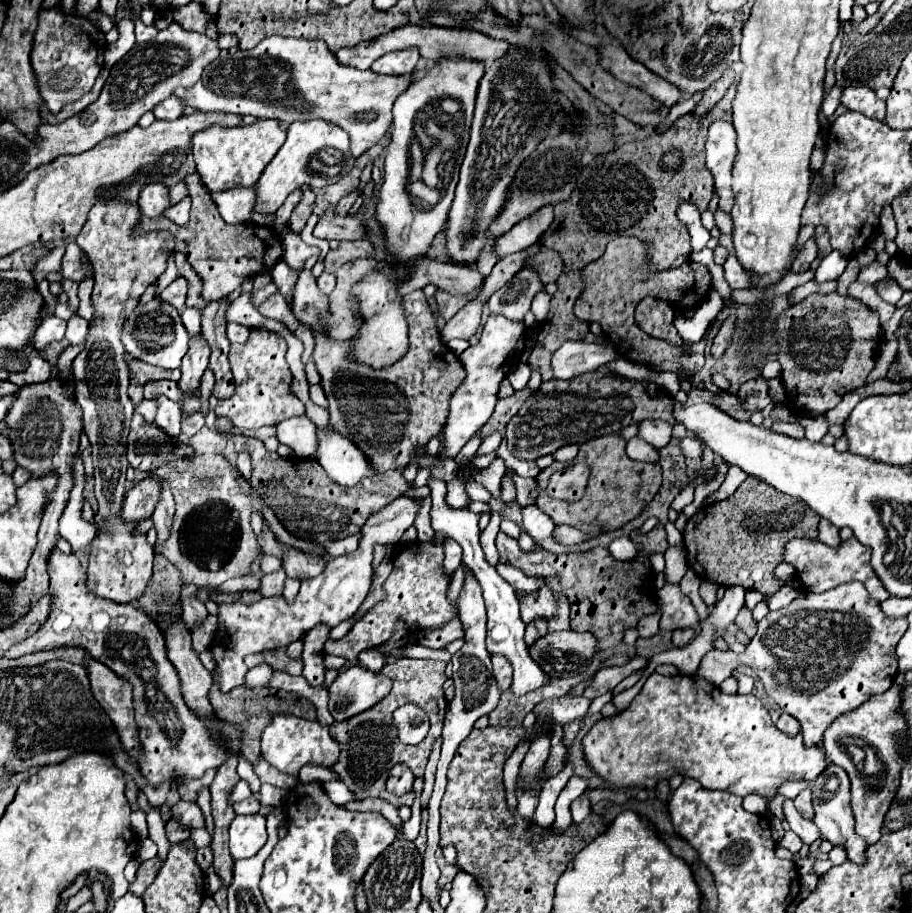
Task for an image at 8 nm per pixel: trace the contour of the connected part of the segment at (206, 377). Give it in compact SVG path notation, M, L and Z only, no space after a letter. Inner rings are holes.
M210 369L205 370L201 380L200 387L202 387L202 396L200 397L201 405L208 402L215 384L215 377Z

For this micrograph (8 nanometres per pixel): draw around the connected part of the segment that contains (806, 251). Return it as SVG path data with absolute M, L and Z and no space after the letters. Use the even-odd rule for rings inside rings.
M811 238L811 240L803 246L803 250L797 254L791 272L797 274L797 272L805 272L805 270L809 270L811 262L813 262L815 258L817 258L817 244L815 244L815 238Z

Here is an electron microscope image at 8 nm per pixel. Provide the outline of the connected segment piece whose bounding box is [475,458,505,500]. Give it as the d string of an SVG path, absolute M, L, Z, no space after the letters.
M497 458L491 462L489 468L475 474L475 480L479 484L483 484L493 494L493 498L501 500L501 478L503 478L503 474L505 474L505 464L501 458Z

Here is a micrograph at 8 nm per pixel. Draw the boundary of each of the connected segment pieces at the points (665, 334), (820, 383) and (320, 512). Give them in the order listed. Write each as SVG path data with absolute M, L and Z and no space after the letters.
M645 298L635 310L635 320L649 336L681 346L681 336L673 326L673 306L661 298Z
M837 292L831 294L811 294L803 302L791 306L785 310L777 320L777 342L779 342L779 364L783 368L783 384L787 388L787 398L791 404L801 412L813 412L813 414L825 414L831 408L835 408L841 398L867 384L867 376L875 366L873 354L879 346L879 314L873 314L869 306L863 302L851 298L851 296L839 296Z
M231 436L235 442L235 450L249 450L253 472L251 472L251 486L259 492L265 506L273 510L273 514L279 518L279 522L285 526L287 532L291 532L295 538L309 540L309 542L331 542L339 540L351 534L357 534L367 518L375 512L379 512L385 504L397 498L397 494L409 490L409 484L405 482L401 472L389 472L385 476L369 476L361 480L355 488L343 488L329 480L325 470L319 462L307 462L301 460L295 468L291 460L279 458L277 454L269 454L263 442L245 438L245 436Z

